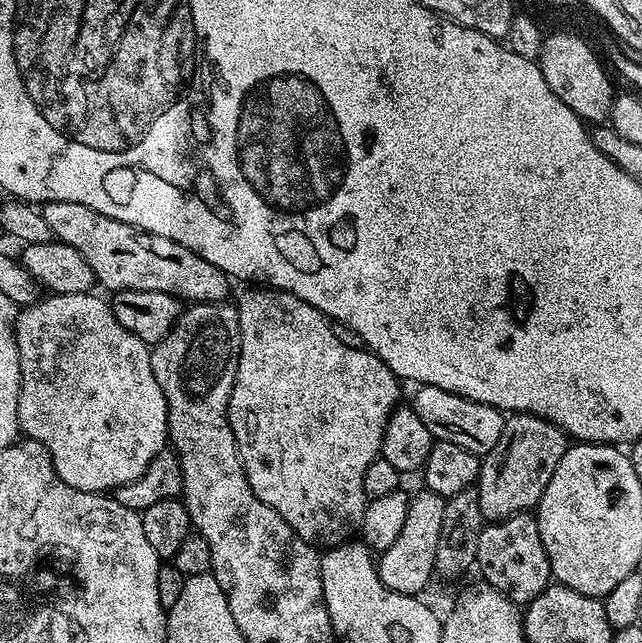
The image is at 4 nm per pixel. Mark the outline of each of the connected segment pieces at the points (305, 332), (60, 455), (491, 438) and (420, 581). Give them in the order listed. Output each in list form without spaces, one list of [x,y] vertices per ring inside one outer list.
[[[267,286],[249,287],[249,292],[240,296],[238,311],[240,313],[240,357],[238,358],[238,370],[234,378],[234,386],[230,390],[228,399],[228,421],[230,430],[234,434],[234,442],[238,446],[240,461],[244,467],[244,473],[248,479],[250,490],[270,510],[282,514],[290,526],[306,543],[317,550],[325,550],[341,544],[344,541],[351,541],[357,535],[360,523],[364,517],[364,475],[370,470],[370,462],[374,462],[380,456],[380,447],[384,437],[384,427],[392,412],[401,403],[400,387],[402,381],[399,376],[393,374],[390,366],[382,362],[373,352],[365,347],[351,348],[337,339],[337,335],[331,330],[331,323],[323,312],[314,306],[302,302],[294,294],[284,292],[281,288],[270,288]]]
[[[92,292],[82,294],[55,294],[45,295],[38,303],[29,304],[19,309],[16,317],[16,345],[18,346],[18,358],[20,359],[20,397],[18,398],[18,422],[20,431],[27,439],[42,442],[46,446],[48,458],[52,461],[54,470],[70,486],[74,486],[83,492],[111,493],[117,488],[126,486],[126,482],[134,482],[146,466],[169,443],[168,438],[168,407],[166,406],[166,394],[162,394],[162,386],[158,386],[158,378],[154,378],[154,370],[150,366],[152,357],[149,345],[142,342],[118,318],[114,318],[112,305],[107,299],[96,296]]]
[[[429,384],[417,387],[415,391],[416,397],[410,400],[410,407],[416,411],[418,418],[422,418],[426,430],[430,430],[436,440],[454,442],[454,446],[462,446],[475,456],[483,458],[487,452],[494,450],[498,438],[502,438],[502,426],[506,416],[499,408],[479,404],[470,398],[450,394],[450,390],[442,390]]]
[[[420,490],[417,496],[413,495],[408,501],[406,510],[406,523],[402,525],[402,530],[398,534],[398,539],[394,546],[387,548],[385,552],[379,553],[378,569],[381,581],[392,591],[398,594],[415,596],[422,593],[424,587],[428,584],[428,579],[433,579],[436,567],[434,558],[438,554],[438,538],[442,534],[442,514],[446,514],[444,505],[445,497],[434,494],[427,490]]]

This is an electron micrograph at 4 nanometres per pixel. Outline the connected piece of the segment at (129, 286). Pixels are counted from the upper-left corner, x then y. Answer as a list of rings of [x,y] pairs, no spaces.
[[[50,200],[43,205],[42,211],[53,237],[63,244],[74,246],[74,250],[90,262],[96,284],[108,288],[109,293],[158,290],[162,294],[179,296],[184,302],[202,304],[218,304],[229,299],[230,277],[227,274],[206,262],[206,258],[194,254],[194,250],[170,238],[162,238],[162,234],[118,222],[106,214],[98,214],[98,210],[90,210],[90,206],[82,206],[82,202]]]

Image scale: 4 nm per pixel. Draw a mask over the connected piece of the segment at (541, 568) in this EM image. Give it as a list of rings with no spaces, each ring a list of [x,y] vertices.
[[[519,512],[505,520],[493,520],[485,523],[482,534],[478,534],[478,554],[475,567],[480,568],[483,583],[498,590],[507,599],[517,606],[527,606],[531,600],[538,598],[553,583],[550,570],[550,558],[546,558],[546,550],[542,546],[542,534],[538,534],[538,522],[535,515],[528,512]]]

